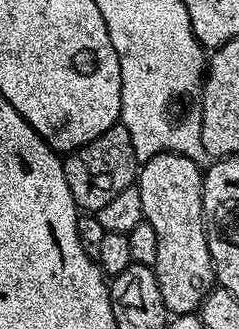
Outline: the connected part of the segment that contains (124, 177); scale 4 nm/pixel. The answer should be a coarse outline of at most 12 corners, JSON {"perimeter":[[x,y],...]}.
{"perimeter":[[119,124],[63,163],[77,207],[101,210],[138,178]]}

